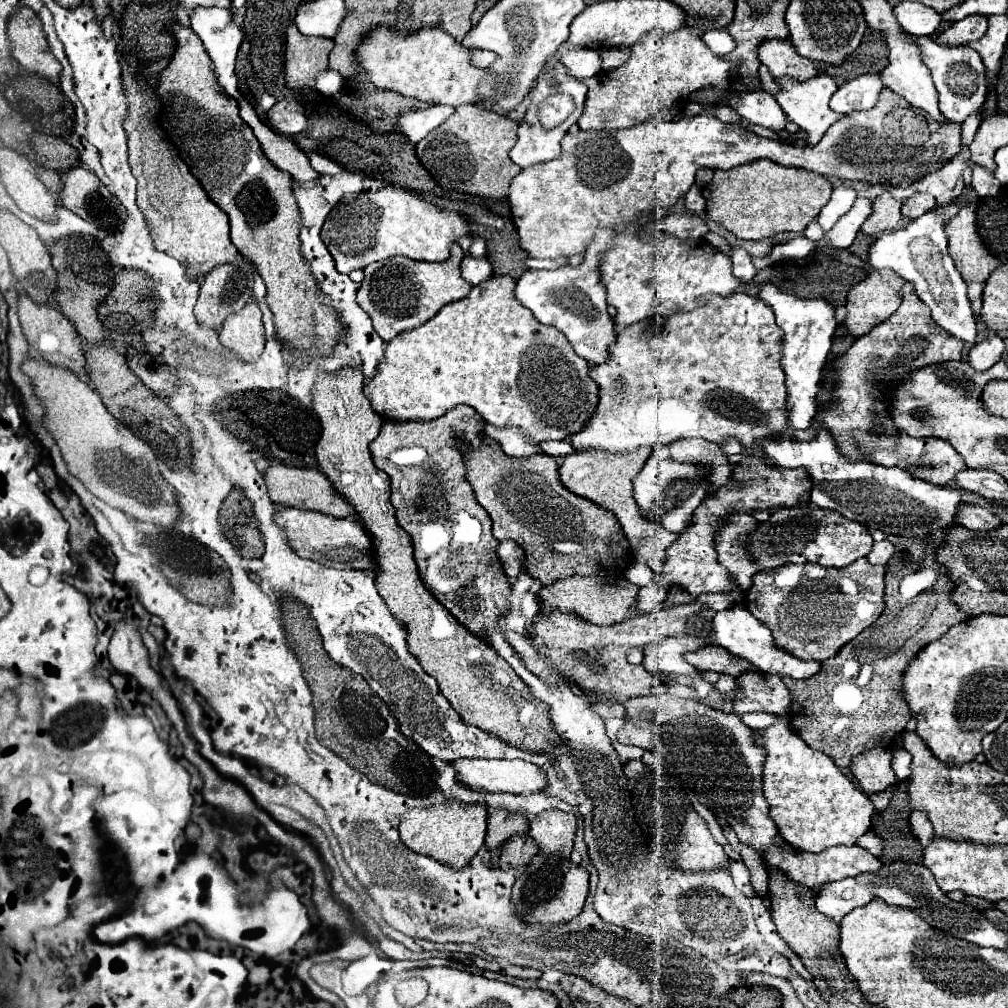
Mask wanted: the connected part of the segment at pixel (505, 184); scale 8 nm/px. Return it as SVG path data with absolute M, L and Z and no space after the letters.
M478 105L458 107L452 117L416 145L416 155L442 187L488 199L502 199L508 195L510 181L522 171L508 157L508 151L516 143L516 129L518 123L510 117L480 109Z

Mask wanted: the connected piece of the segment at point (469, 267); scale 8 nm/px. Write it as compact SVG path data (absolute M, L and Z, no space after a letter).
M466 255L462 259L462 277L466 281L470 281L472 285L478 285L478 283L490 279L492 275L494 275L494 267L486 255L484 257Z

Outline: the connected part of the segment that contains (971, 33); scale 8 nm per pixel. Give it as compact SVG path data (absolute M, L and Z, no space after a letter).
M968 15L962 21L956 21L944 33L940 33L938 43L956 47L956 45L962 45L966 41L980 39L986 33L986 27L988 27L988 17L986 15Z

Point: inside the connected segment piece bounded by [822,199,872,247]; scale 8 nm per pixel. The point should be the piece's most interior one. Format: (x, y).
(844, 232)

